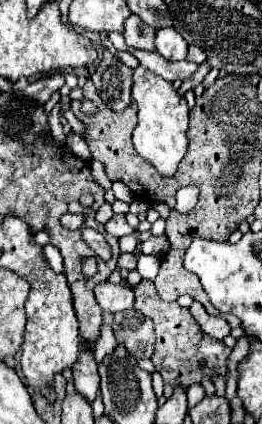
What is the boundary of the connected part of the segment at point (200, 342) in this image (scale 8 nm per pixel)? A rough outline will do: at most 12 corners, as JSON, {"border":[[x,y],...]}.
{"border":[[150,280],[134,308],[154,322],[150,360],[166,398],[202,378],[228,380],[224,342],[188,308],[160,300]]}

